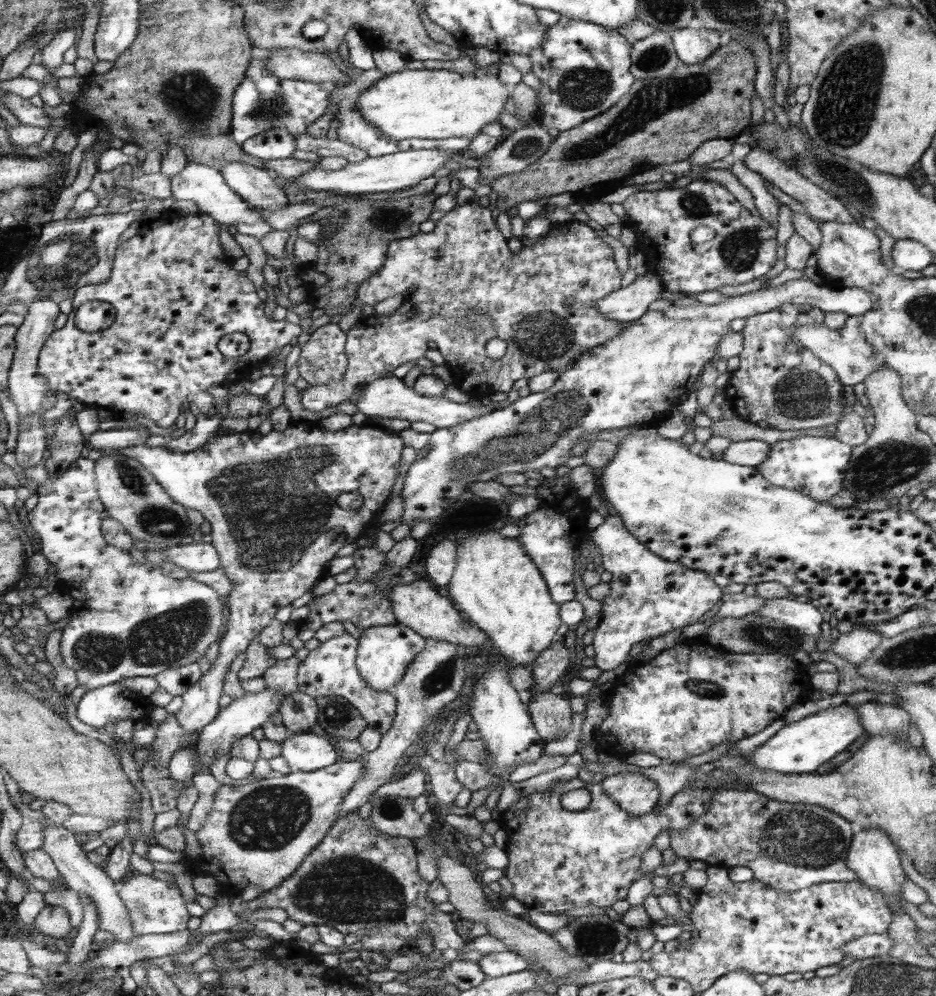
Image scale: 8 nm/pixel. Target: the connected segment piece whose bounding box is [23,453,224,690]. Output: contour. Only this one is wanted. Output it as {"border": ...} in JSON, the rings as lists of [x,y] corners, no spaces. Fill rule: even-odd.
{"border":[[[86,453],[74,460],[60,476],[54,476],[43,461],[24,469],[27,477],[38,484],[36,493],[39,498],[38,504],[31,512],[23,512],[25,521],[30,522],[38,532],[42,554],[49,563],[56,565],[60,581],[70,586],[68,594],[74,599],[68,615],[70,622],[62,630],[60,654],[66,667],[74,670],[78,684],[87,690],[114,685],[124,678],[156,677],[163,670],[192,665],[218,640],[224,624],[224,606],[216,589],[197,579],[190,580],[190,576],[185,579],[168,578],[148,561],[132,566],[130,553],[113,546],[103,537],[101,520],[105,508],[97,493],[94,467],[94,456]],[[84,604],[86,608],[110,610],[98,610],[98,614],[78,614],[94,612],[84,610]]]}

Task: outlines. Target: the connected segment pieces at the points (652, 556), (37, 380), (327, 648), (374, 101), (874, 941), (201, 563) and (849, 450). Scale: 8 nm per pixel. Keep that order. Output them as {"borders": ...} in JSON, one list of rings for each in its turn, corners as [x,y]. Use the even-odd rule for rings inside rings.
{"borders":[[[[618,515],[608,516],[605,519],[604,523],[592,529],[588,535],[594,546],[600,549],[602,566],[611,572],[609,582],[611,593],[602,600],[599,613],[601,619],[595,628],[596,633],[591,644],[596,652],[596,666],[601,671],[614,670],[627,662],[628,654],[636,643],[662,637],[667,632],[698,623],[704,614],[714,609],[717,602],[724,599],[724,588],[716,584],[713,576],[692,567],[682,566],[680,562],[672,562],[658,556],[630,532]]],[[[37,298],[30,306],[25,316],[25,321],[18,327],[17,351],[15,361],[11,370],[10,398],[16,403],[18,408],[19,426],[24,422],[24,418],[30,418],[32,414],[41,412],[41,402],[47,397],[47,382],[38,372],[37,358],[45,340],[54,332],[54,321],[61,313],[58,303],[47,298]]],[[[344,632],[322,642],[316,650],[310,650],[310,654],[298,666],[298,691],[314,699],[322,696],[339,697],[352,703],[367,722],[367,727],[383,735],[392,726],[395,717],[395,696],[390,692],[378,692],[370,684],[366,684],[356,668],[357,649],[358,640],[352,634]]],[[[499,62],[494,64],[489,64],[485,67],[477,67],[473,72],[459,74],[447,69],[404,69],[400,72],[396,72],[394,74],[386,75],[379,81],[377,81],[371,87],[368,87],[366,91],[362,91],[360,93],[360,99],[358,100],[359,109],[363,114],[363,117],[366,118],[371,125],[378,127],[380,132],[384,132],[386,135],[390,135],[390,138],[394,138],[394,140],[402,141],[407,139],[427,139],[427,140],[445,140],[448,138],[466,138],[466,139],[474,139],[474,136],[482,133],[482,129],[487,126],[487,124],[491,124],[491,122],[499,122],[502,113],[505,111],[504,104],[506,104],[507,98],[511,97],[510,89],[501,81],[498,73],[498,65]]],[[[886,932],[884,934],[867,934],[860,938],[842,945],[843,954],[852,960],[874,958],[875,956],[886,955],[893,946],[893,940]]],[[[202,541],[180,546],[171,546],[163,550],[165,560],[174,566],[184,568],[192,575],[212,572],[219,568],[219,554],[212,543]]],[[[798,435],[771,446],[769,457],[757,469],[774,486],[801,491],[818,502],[829,502],[829,498],[844,488],[845,474],[852,463],[854,449],[849,444],[840,442],[834,436]]]]}

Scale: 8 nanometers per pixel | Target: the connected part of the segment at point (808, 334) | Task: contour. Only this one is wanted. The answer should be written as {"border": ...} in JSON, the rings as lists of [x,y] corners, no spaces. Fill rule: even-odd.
{"border":[[[852,315],[846,319],[846,324],[838,330],[826,328],[823,324],[810,327],[803,325],[794,329],[794,342],[803,353],[813,350],[823,361],[830,363],[837,374],[840,376],[843,386],[853,386],[863,383],[873,372],[881,366],[888,365],[883,356],[873,348],[864,338],[864,332],[859,325],[861,316]]]}

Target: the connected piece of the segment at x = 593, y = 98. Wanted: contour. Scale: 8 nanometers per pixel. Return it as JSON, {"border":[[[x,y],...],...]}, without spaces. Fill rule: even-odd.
{"border":[[[561,16],[560,20],[547,30],[541,48],[528,54],[533,62],[532,72],[541,80],[538,91],[539,110],[534,115],[545,129],[556,128],[560,133],[576,128],[583,122],[605,113],[629,93],[637,77],[632,73],[632,48],[630,42],[616,30],[610,30],[592,22]]]}

